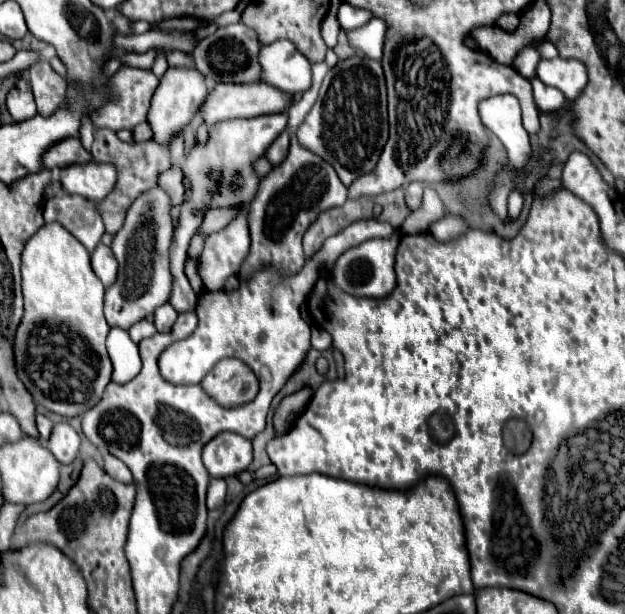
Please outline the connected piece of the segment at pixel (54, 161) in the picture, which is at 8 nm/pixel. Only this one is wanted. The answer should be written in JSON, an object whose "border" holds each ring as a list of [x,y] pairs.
{"border":[[[65,138],[55,146],[51,146],[43,156],[43,166],[51,170],[83,162],[91,162],[91,154],[83,148],[79,138]]]}

